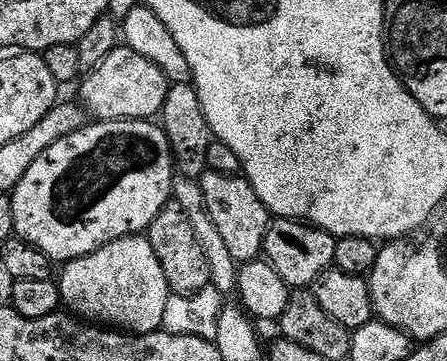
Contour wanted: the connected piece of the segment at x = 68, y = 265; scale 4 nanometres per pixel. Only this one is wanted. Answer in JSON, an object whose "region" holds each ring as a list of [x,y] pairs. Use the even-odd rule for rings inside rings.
{"region":[[[146,235],[126,236],[114,240],[112,244],[98,248],[93,254],[66,261],[62,268],[63,273],[60,276],[58,273],[57,276],[59,298],[68,313],[78,313],[80,317],[88,316],[91,319],[88,321],[98,322],[100,325],[110,326],[112,329],[136,336],[144,336],[162,329],[165,306],[173,293],[167,284],[165,270],[161,270],[161,262]]]}

